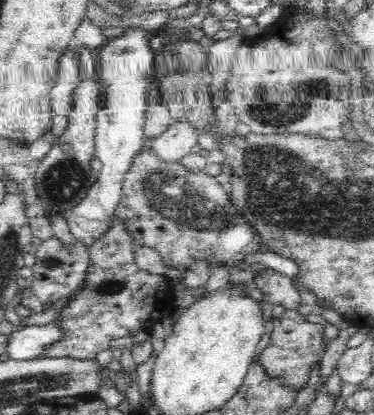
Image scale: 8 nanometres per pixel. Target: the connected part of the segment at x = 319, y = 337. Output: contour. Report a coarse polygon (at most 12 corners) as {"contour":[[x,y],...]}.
{"contour":[[298,312],[273,317],[258,363],[298,393],[325,354],[325,328]]}

